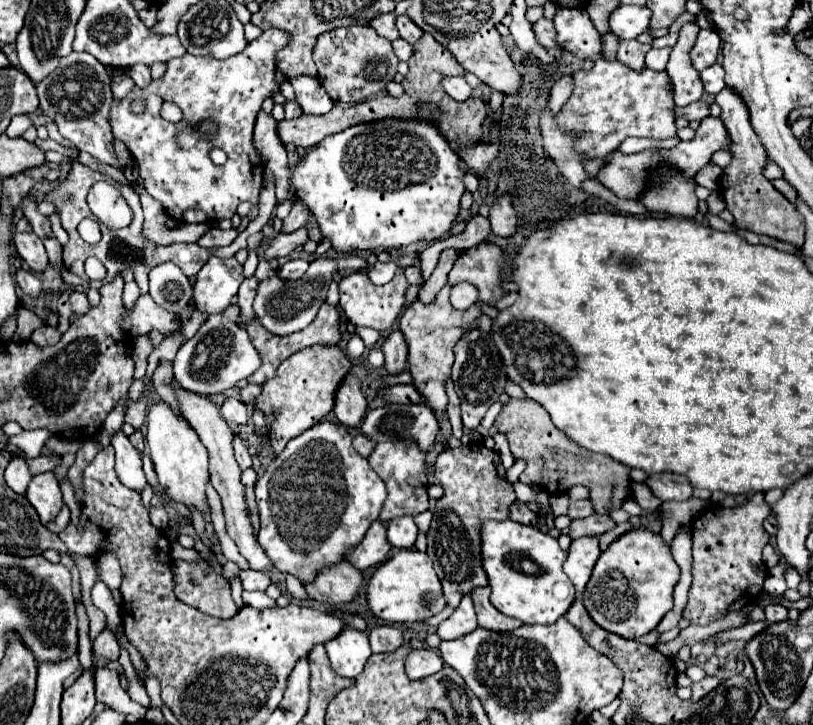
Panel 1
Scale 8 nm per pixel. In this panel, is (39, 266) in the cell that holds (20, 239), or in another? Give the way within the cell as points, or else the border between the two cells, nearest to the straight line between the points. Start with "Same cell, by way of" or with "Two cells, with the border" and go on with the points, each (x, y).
Same cell, by way of (30, 245)

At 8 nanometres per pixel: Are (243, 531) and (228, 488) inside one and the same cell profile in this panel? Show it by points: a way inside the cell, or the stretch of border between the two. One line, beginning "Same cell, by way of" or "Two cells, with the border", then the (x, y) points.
Same cell, by way of (236, 509)

